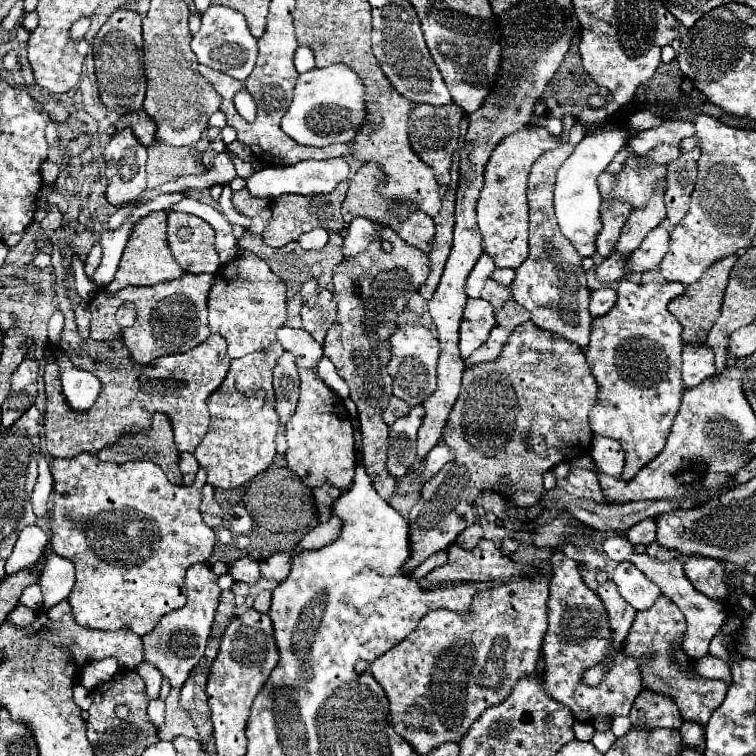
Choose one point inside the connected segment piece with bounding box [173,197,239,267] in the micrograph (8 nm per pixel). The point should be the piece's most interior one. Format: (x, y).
(225, 241)

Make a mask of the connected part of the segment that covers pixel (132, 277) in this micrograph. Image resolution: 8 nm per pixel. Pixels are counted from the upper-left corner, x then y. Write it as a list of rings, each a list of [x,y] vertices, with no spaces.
[[[155,211],[149,213],[147,217],[143,217],[137,225],[135,231],[129,237],[129,243],[123,251],[119,269],[115,279],[109,283],[107,291],[109,293],[117,293],[129,285],[135,287],[147,287],[147,285],[157,285],[157,283],[165,283],[165,281],[173,281],[179,279],[183,275],[183,269],[179,267],[179,263],[175,261],[169,245],[167,245],[167,211]]]

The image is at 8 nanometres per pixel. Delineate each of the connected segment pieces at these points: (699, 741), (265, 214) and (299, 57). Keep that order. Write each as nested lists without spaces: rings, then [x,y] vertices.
[[[685,721],[683,727],[681,727],[681,737],[687,745],[691,747],[697,747],[697,749],[703,749],[705,747],[705,735],[704,727],[701,727],[699,723],[693,723],[693,721]]]
[[[241,189],[241,191],[233,193],[233,205],[239,213],[253,219],[251,233],[263,233],[265,231],[265,225],[269,225],[269,217],[271,217],[269,201],[259,201],[257,197],[249,197],[249,191]]]
[[[299,47],[295,51],[295,69],[299,73],[305,73],[305,71],[311,71],[315,65],[313,65],[313,51],[309,47]]]

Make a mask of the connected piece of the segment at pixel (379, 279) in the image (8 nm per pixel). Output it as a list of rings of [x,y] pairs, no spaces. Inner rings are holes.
[[[389,225],[381,227],[377,237],[371,241],[371,245],[363,253],[349,257],[349,259],[343,259],[337,265],[337,269],[333,271],[333,285],[335,285],[333,297],[337,303],[337,317],[335,317],[335,323],[331,325],[331,329],[327,331],[323,351],[333,361],[333,365],[337,367],[337,373],[347,381],[347,385],[351,389],[349,397],[357,405],[357,413],[359,413],[359,421],[361,421],[361,433],[363,433],[363,463],[365,463],[367,473],[375,481],[377,493],[388,503],[398,489],[398,479],[393,479],[385,467],[387,449],[389,449],[389,427],[385,425],[383,417],[381,417],[381,413],[385,411],[385,405],[391,397],[391,377],[387,373],[389,333],[393,333],[393,329],[397,327],[397,313],[401,313],[405,309],[409,295],[419,289],[419,285],[425,281],[427,273],[429,273],[429,257],[423,253],[417,253],[413,247],[405,245],[405,241]],[[383,241],[391,243],[389,251],[383,249]]]

